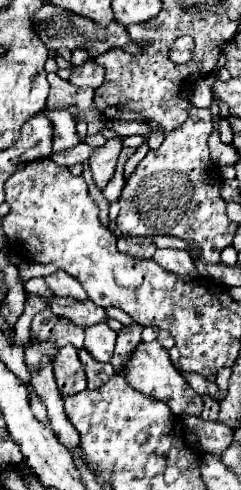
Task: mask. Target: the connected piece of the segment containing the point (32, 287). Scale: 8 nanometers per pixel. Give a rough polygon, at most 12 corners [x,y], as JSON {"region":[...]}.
{"region":[[30,278],[24,282],[28,294],[54,296],[44,278]]}

